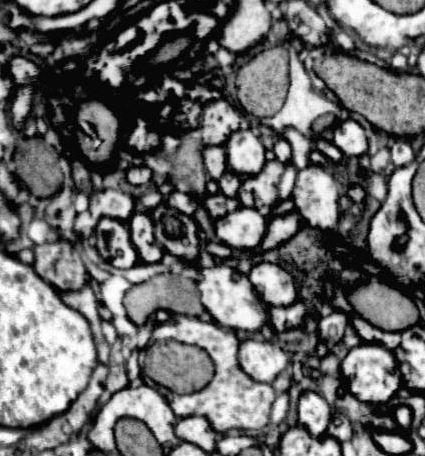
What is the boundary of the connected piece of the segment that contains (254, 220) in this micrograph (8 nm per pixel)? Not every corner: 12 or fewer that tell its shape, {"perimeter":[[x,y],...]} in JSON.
{"perimeter":[[239,207],[213,221],[215,237],[231,249],[255,251],[265,217]]}

